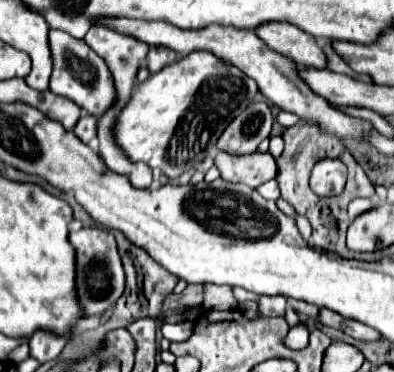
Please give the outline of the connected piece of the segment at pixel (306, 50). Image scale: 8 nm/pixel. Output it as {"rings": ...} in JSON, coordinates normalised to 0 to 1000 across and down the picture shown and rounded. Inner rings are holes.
{"rings":[[[665,65],[665,75],[645,81],[660,108],[675,113],[675,124],[706,145],[731,151],[761,177],[797,177],[797,183],[827,183],[827,151],[817,129],[807,124],[802,102],[782,97],[761,75],[746,75],[741,65]]]}

